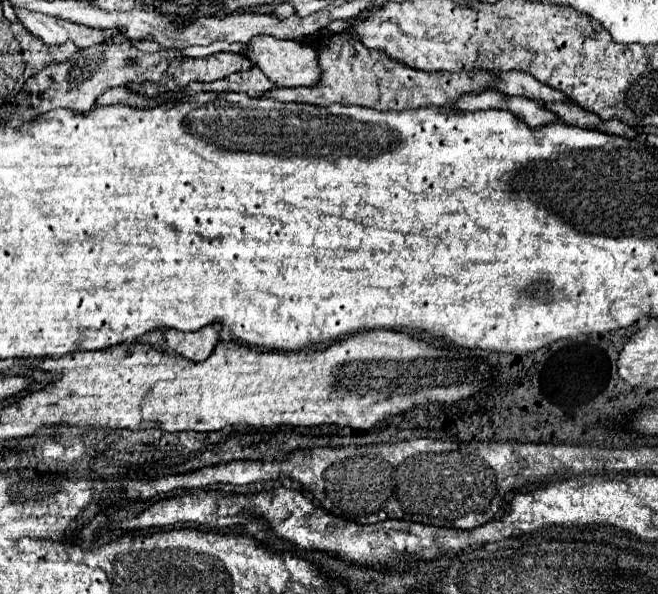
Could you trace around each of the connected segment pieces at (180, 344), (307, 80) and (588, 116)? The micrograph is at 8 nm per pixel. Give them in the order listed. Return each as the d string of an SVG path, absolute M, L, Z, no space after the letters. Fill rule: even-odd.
M207 325L193 333L167 331L165 341L167 341L167 347L177 355L189 361L203 361L213 353L215 345L219 343L219 331L213 325Z
M259 35L249 41L247 51L243 51L277 87L311 87L319 83L319 53L299 41L283 41L271 35Z
M547 103L545 107L551 109L553 113L557 113L559 119L561 119L563 123L567 123L567 125L577 125L577 127L585 127L585 129L609 131L609 129L605 129L605 127L609 127L607 121L601 121L595 113L585 111L585 109L581 109L579 105L573 105L573 103L551 103L551 105L549 105L549 103Z

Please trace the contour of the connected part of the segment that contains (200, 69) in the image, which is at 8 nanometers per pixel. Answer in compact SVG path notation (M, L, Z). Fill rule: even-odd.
M213 53L203 59L181 59L171 61L169 69L157 83L143 83L137 85L137 93L145 95L157 95L163 91L177 91L185 87L189 81L217 81L223 79L235 71L247 71L251 69L251 61L243 57L243 53Z

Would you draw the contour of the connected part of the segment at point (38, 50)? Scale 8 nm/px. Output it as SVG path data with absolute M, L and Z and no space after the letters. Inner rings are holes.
M13 23L11 29L15 29L15 37L19 37L19 45L23 45L23 61L27 61L27 73L39 73L45 67L45 59L53 61L53 57L47 57L47 45L31 33L25 33L21 25Z

